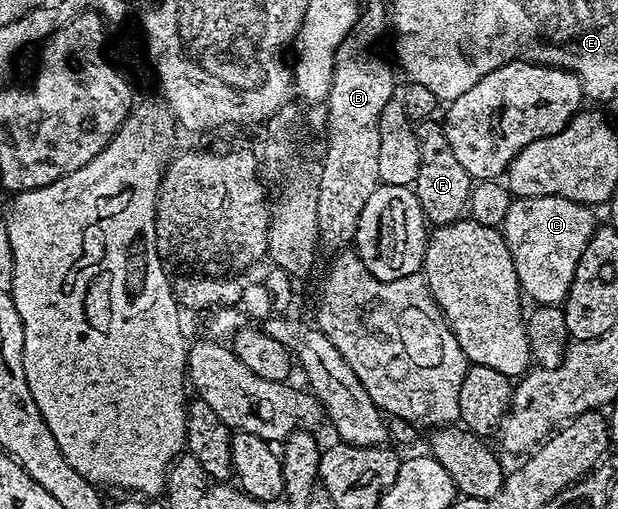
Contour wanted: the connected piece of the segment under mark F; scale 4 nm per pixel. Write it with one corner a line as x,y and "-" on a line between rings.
438,120
418,122
415,125
415,134
419,144
421,167
417,171
413,188
421,203
424,217
435,227
460,220
468,212
468,201
473,188
472,177
467,174
465,167
461,167
457,155
453,155
453,147
449,147
449,139
445,139
445,131

